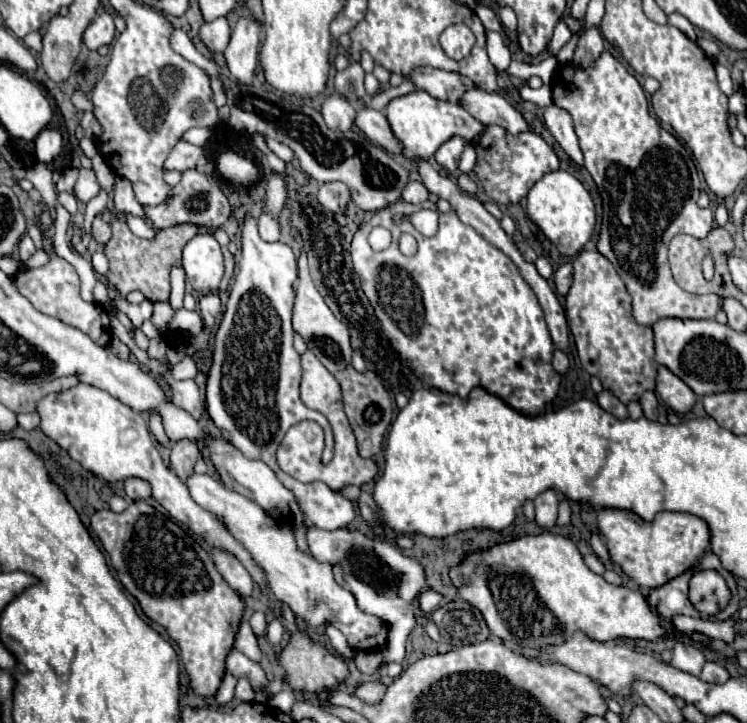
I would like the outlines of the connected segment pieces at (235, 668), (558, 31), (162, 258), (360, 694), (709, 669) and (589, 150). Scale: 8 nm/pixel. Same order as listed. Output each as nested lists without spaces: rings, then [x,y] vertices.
[[[232,649],[228,653],[228,657],[226,657],[226,671],[236,675],[236,677],[242,677],[242,675],[250,677],[254,681],[254,689],[260,689],[260,665],[250,661],[250,659],[246,659],[240,651]]]
[[[560,21],[560,23],[556,25],[556,29],[554,29],[552,41],[550,41],[550,45],[548,45],[548,53],[556,57],[556,55],[558,55],[558,51],[560,51],[560,47],[562,47],[562,45],[566,45],[570,37],[572,37],[570,29],[564,25],[564,21]]]
[[[118,217],[112,221],[112,237],[104,247],[104,255],[110,261],[110,269],[106,273],[106,279],[110,285],[116,287],[116,291],[126,297],[130,291],[138,289],[144,293],[146,299],[150,301],[168,301],[170,297],[170,267],[174,263],[180,263],[182,259],[182,249],[184,245],[198,233],[198,227],[188,227],[188,225],[176,225],[164,231],[158,231],[152,241],[136,237],[124,217]]]
[[[368,681],[368,683],[360,683],[354,691],[354,695],[364,701],[366,705],[378,705],[382,701],[386,693],[386,685],[382,681]]]
[[[708,661],[700,673],[700,679],[708,681],[708,683],[726,683],[730,679],[730,673],[726,671],[724,665]]]
[[[608,51],[590,67],[580,69],[572,63],[558,65],[552,81],[552,99],[558,107],[570,111],[574,119],[574,131],[584,153],[584,167],[592,175],[600,197],[602,197],[602,227],[598,235],[598,251],[610,259],[610,241],[612,241],[612,265],[626,283],[628,293],[632,295],[634,319],[640,325],[652,327],[656,321],[666,317],[678,319],[712,319],[720,309],[718,295],[694,295],[676,285],[668,267],[668,243],[674,235],[686,233],[696,239],[704,239],[712,231],[714,215],[710,209],[700,209],[696,199],[700,195],[700,179],[696,165],[686,153],[686,147],[680,141],[660,127],[656,117],[648,113],[648,101],[640,83],[626,71],[626,67],[612,57]]]

